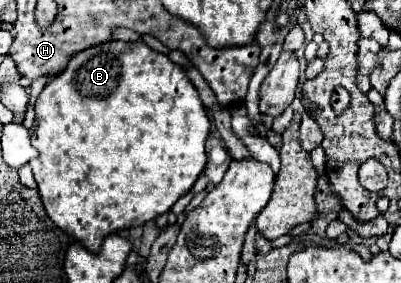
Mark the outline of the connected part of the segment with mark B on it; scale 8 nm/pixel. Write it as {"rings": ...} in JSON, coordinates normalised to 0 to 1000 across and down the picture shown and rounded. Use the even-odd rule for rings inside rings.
{"rings":[[[279,145],[279,152],[244,159],[244,166],[214,173],[214,180],[200,180],[195,194],[185,194],[175,208],[175,223],[165,230],[165,244],[150,265],[130,272],[125,293],[105,314],[105,329],[90,357],[90,420],[85,420],[85,484],[80,484],[80,512],[95,527],[95,555],[75,562],[75,590],[80,590],[90,647],[95,647],[105,724],[110,724],[120,767],[130,774],[130,788],[140,802],[150,802],[155,816],[165,816],[170,830],[190,837],[219,887],[249,894],[254,852],[269,830],[304,816],[304,809],[349,802],[349,795],[389,774],[394,760],[419,753],[429,739],[429,724],[479,668],[494,618],[514,590],[509,505],[514,505],[519,470],[524,470],[524,420],[514,406],[514,385],[494,343],[494,322],[484,314],[464,251],[449,230],[429,223],[414,194],[379,180],[354,145],[349,152]]]}

